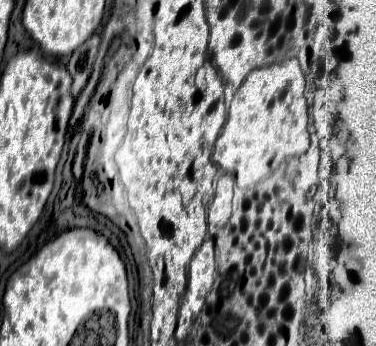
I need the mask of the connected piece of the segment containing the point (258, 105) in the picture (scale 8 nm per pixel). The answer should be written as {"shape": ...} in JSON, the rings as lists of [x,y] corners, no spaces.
{"shape":[[[289,58],[289,60],[279,62],[279,64],[255,68],[245,78],[241,88],[235,92],[235,98],[229,106],[227,122],[225,122],[217,142],[215,142],[213,162],[223,172],[227,172],[231,176],[235,174],[235,182],[239,188],[255,186],[261,178],[271,174],[275,170],[275,166],[279,162],[283,162],[285,158],[301,156],[307,152],[307,148],[309,148],[309,132],[307,132],[309,114],[307,114],[307,102],[305,102],[303,92],[305,92],[305,76],[301,72],[297,58]]]}

